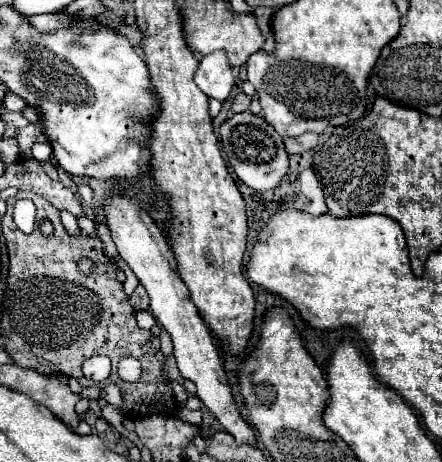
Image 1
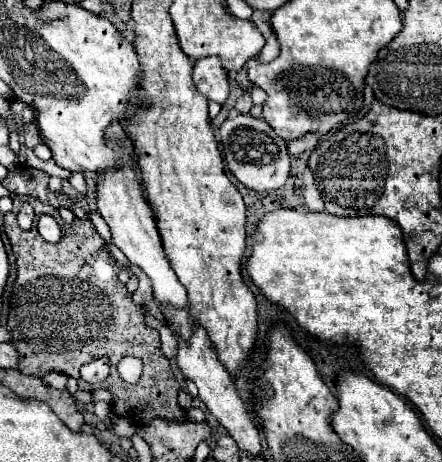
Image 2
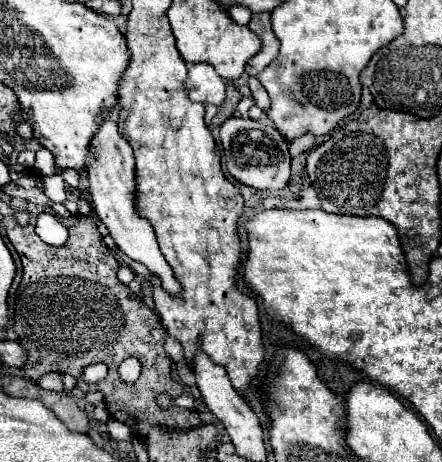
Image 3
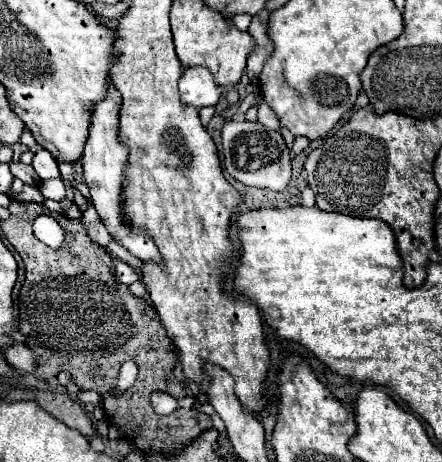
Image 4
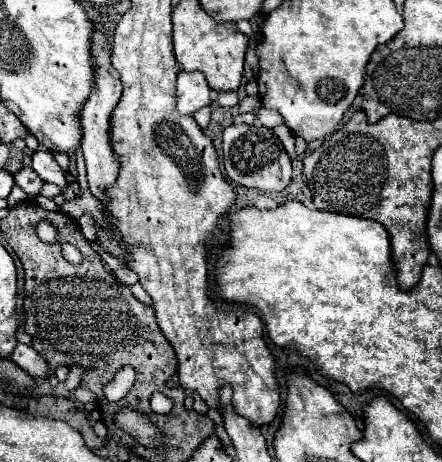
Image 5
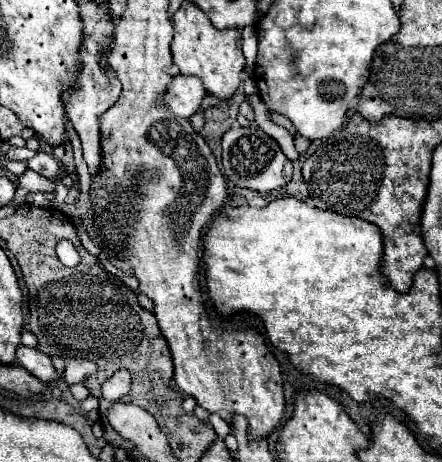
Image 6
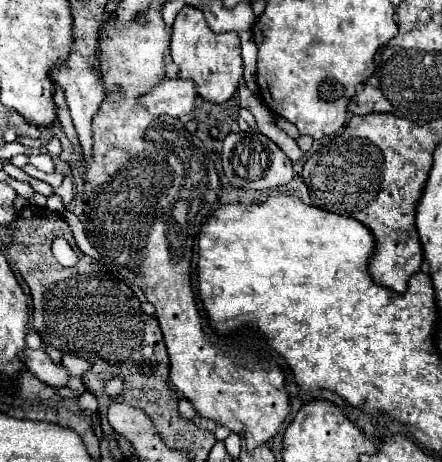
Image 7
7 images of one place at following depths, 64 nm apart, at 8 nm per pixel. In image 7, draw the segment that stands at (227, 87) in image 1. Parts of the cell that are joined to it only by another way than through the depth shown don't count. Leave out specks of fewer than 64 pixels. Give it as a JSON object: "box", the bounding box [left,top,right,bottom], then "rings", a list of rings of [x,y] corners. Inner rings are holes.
{"box":[140,78,196,116],"rings":[[[166,78],[156,88],[148,90],[146,96],[140,98],[140,104],[152,116],[182,116],[190,114],[196,100],[196,84],[192,80],[182,78]]]}

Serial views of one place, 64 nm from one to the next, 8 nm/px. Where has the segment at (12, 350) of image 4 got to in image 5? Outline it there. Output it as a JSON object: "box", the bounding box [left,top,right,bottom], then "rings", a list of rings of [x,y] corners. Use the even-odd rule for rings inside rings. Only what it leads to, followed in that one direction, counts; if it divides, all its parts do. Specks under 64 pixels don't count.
{"box":[10,344,48,378],"rings":[[[18,344],[16,350],[12,352],[10,360],[34,378],[46,378],[48,376],[48,362],[44,362],[44,358],[28,344]]]}

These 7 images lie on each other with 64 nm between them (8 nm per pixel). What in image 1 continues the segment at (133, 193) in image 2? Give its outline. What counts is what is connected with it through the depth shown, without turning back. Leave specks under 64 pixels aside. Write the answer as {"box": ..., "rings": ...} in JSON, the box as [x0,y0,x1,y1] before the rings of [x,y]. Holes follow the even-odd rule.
{"box":[102,194,256,446],"rings":[[[110,194],[102,204],[102,208],[106,214],[106,224],[110,226],[112,232],[112,240],[118,248],[118,254],[134,270],[140,284],[144,284],[150,296],[150,310],[154,318],[172,336],[174,358],[180,374],[198,386],[198,398],[218,418],[218,422],[236,438],[236,444],[256,446],[254,428],[238,412],[232,388],[228,386],[228,378],[222,368],[222,360],[218,356],[218,348],[214,346],[214,338],[204,320],[200,318],[196,306],[192,304],[186,284],[176,274],[176,262],[172,258],[172,250],[162,232],[158,230],[156,222],[150,218],[150,214],[138,200],[128,196]]]}

